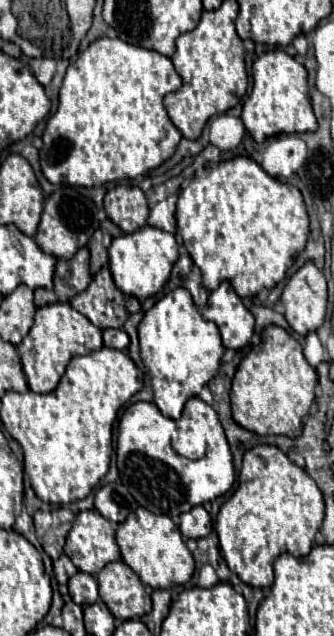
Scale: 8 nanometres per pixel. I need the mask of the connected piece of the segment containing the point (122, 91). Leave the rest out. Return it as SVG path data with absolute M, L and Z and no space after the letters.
M101 36L93 40L77 60L69 64L59 92L59 108L47 120L41 148L41 170L51 184L75 184L75 186L103 186L117 180L133 180L143 176L151 168L157 168L173 156L181 132L171 122L163 98L169 92L181 88L181 76L173 68L173 62L141 46L133 46L119 38Z

